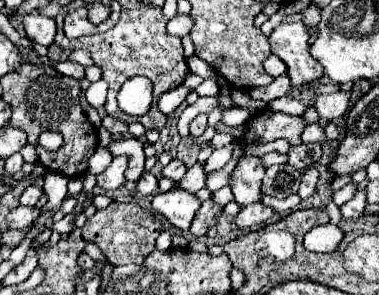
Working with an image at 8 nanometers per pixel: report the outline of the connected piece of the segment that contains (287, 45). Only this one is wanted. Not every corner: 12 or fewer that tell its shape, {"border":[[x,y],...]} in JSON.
{"border":[[302,22],[280,24],[268,36],[286,62],[294,88],[324,74],[308,52]]}

